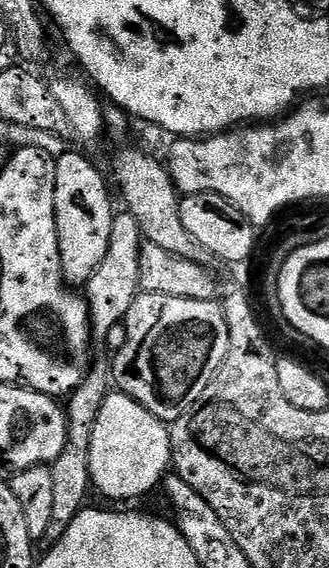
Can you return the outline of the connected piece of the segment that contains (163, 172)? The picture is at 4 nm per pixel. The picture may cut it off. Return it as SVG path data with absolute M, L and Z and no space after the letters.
M122 150L114 158L114 182L116 190L118 185L118 190L126 201L125 209L136 220L145 241L164 248L164 252L178 254L181 258L194 260L199 257L198 243L190 239L182 226L178 215L180 198L163 163L161 166L152 155L145 154L142 150Z

